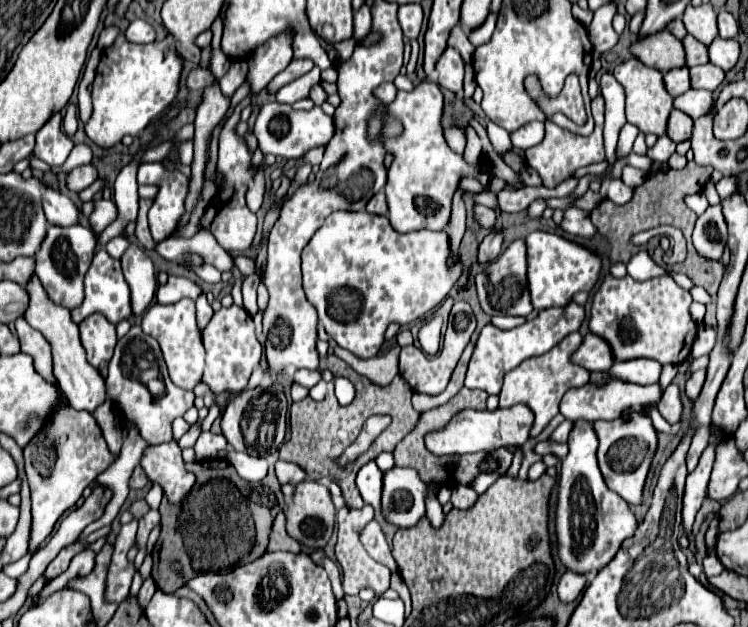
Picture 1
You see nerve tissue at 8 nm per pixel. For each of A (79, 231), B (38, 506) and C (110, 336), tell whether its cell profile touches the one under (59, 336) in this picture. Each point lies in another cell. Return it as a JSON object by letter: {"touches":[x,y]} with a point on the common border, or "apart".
{"A":{"touches":[48,293]},"B":{"touches":[72,407]},"C":{"touches":[85,353]}}

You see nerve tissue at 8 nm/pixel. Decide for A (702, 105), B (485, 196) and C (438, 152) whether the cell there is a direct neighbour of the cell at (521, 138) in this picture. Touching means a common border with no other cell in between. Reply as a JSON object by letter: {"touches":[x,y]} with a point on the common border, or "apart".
{"A":"apart","B":"apart","C":"apart"}

